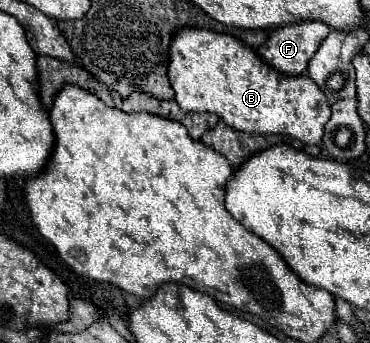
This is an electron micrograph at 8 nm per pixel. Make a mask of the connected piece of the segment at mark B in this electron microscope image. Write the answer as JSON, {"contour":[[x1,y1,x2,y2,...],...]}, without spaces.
{"contour":[[186,27,174,33,168,79,184,111,216,113,228,127,252,135,288,135,306,145,320,145,330,105,308,75,282,75,238,39,208,29]]}

